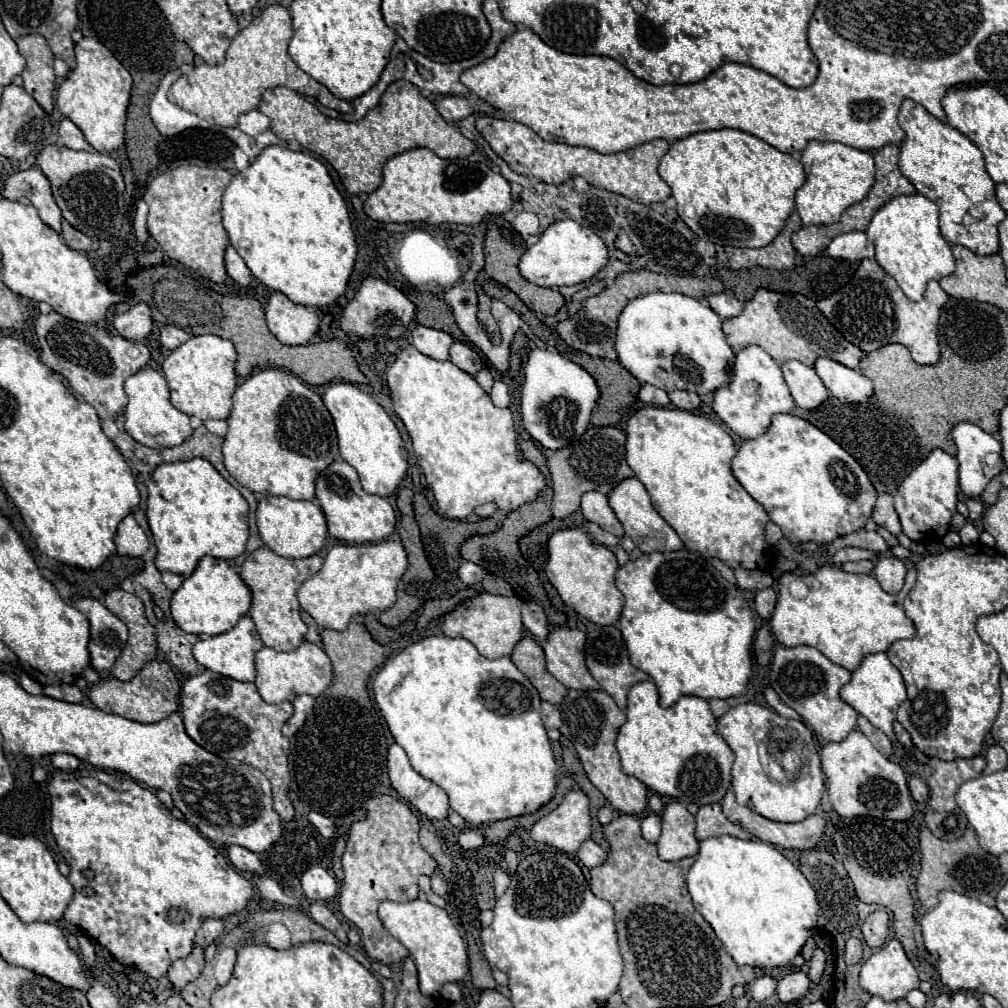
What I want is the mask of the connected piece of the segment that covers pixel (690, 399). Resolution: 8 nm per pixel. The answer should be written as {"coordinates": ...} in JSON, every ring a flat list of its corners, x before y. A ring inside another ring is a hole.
{"coordinates":[[675,390,669,392,669,398,673,402,673,406,681,408,681,410,693,410,701,404,701,398,695,392,685,392,685,390]]}

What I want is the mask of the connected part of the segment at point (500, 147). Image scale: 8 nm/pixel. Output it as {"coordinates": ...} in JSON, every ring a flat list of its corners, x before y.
{"coordinates":[[481,116,477,120,477,130,491,144,491,148,517,174,533,176,533,178,539,178,547,184,563,184,569,178,583,176,595,188,603,188,603,190,621,194,621,196,625,196,633,202,641,202,641,204,665,202,671,196,671,188,657,174,659,160,669,150,667,140,653,140,653,142,641,144,637,148,617,152,617,154,601,154,597,150,583,148,583,146,569,146,563,142,547,142,547,140,539,138,529,126,513,122,513,120,499,120,499,118,491,118,491,116]]}

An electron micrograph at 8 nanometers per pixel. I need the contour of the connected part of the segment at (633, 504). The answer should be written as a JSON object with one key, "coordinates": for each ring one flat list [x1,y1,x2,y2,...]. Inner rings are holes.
{"coordinates":[[627,478,621,484,617,484,617,488,613,488,613,492,609,494,609,504,613,508,613,512,617,514,619,522,625,528,625,534,635,542,635,546,643,552,673,552,673,550,681,550,683,542,677,536,677,532,655,512,651,498,645,490,645,486,637,480,637,478]]}

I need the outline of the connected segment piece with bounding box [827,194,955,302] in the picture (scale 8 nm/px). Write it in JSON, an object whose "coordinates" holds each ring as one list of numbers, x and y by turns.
{"coordinates":[[921,194,911,196,897,196,887,202,883,208,877,210,869,228,865,232,847,232,839,234,827,248,831,258,841,260,863,260,863,258,877,258,881,268,897,280,901,290,909,300,921,300,927,288,927,282,941,280,955,270,955,258,951,254,951,246,939,232,939,208,935,202]]}

